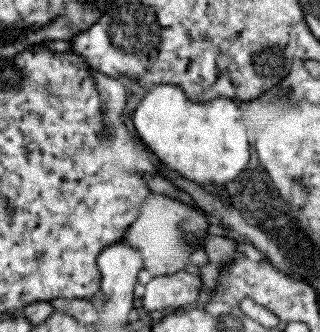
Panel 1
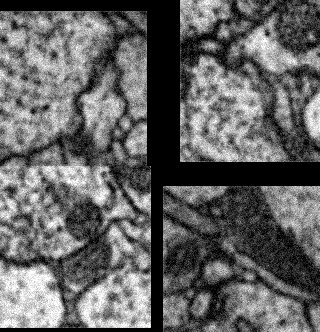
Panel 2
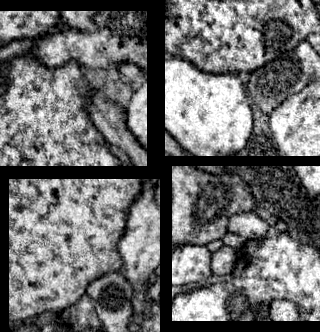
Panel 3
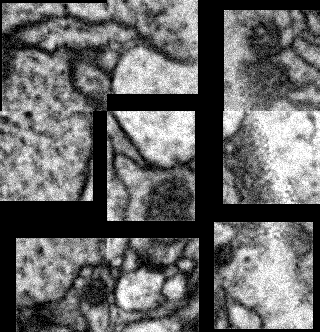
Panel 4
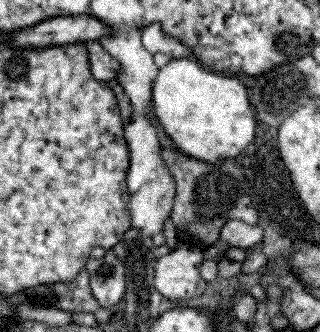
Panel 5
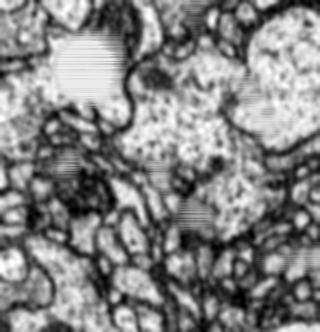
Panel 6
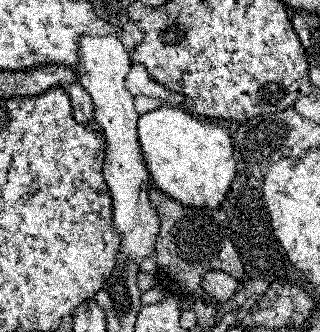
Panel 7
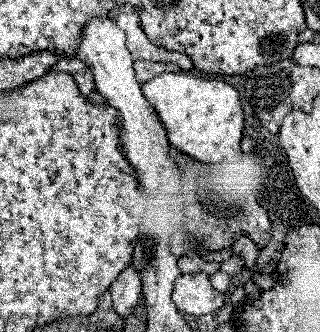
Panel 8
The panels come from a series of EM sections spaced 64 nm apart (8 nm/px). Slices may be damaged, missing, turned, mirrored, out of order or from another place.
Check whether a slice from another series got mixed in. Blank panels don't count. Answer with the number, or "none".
6

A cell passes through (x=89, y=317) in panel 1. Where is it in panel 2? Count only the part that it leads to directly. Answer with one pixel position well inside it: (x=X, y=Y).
(x=50, y=162)

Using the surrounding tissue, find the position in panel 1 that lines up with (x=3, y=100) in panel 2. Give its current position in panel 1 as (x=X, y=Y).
(x=26, y=249)

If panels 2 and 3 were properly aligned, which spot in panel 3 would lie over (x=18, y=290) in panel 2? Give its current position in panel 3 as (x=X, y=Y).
(x=208, y=102)

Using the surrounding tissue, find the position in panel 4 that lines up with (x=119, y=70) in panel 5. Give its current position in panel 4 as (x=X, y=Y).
(x=97, y=76)

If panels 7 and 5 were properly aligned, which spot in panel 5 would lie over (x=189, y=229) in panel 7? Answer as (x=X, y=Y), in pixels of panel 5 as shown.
(x=207, y=182)

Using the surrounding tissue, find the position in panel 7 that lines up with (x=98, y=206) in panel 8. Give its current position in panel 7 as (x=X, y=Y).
(x=76, y=230)

